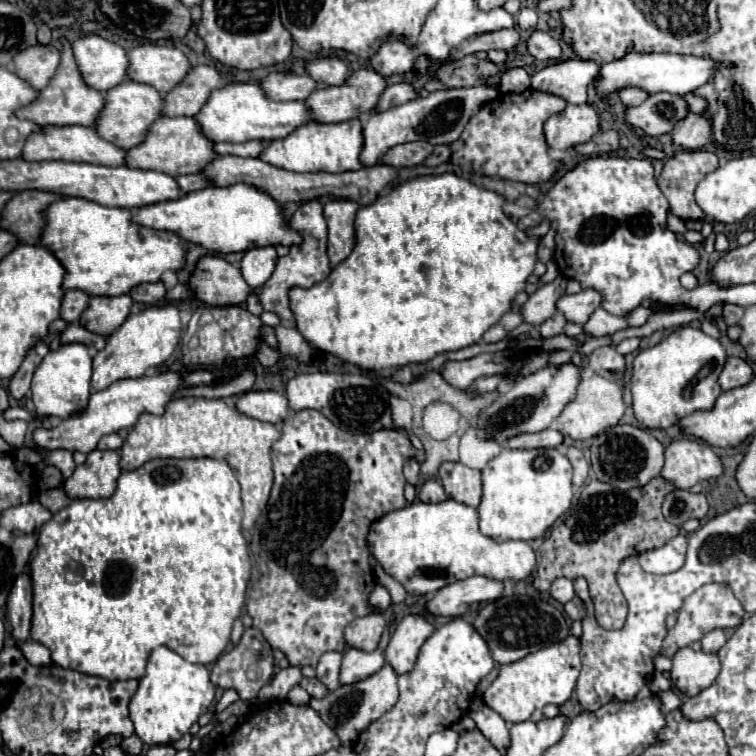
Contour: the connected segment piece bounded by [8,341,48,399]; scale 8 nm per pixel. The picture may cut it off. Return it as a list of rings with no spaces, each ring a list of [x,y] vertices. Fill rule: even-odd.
[[[40,341],[40,343],[36,345],[36,349],[32,349],[32,351],[26,355],[24,363],[22,363],[20,369],[16,371],[16,375],[10,379],[8,391],[10,391],[12,397],[22,399],[22,397],[30,391],[30,379],[32,379],[36,367],[40,365],[40,361],[44,359],[46,353],[48,353],[48,345],[46,345],[44,341]]]

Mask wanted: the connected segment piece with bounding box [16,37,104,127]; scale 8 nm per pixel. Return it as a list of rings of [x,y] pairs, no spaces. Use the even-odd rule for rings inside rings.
[[[60,37],[60,45],[62,45],[60,47],[62,59],[60,59],[60,69],[56,69],[56,77],[52,77],[52,81],[42,91],[38,91],[38,97],[30,105],[20,107],[16,111],[16,117],[28,119],[28,121],[42,125],[42,127],[44,125],[58,125],[58,127],[62,127],[62,125],[84,125],[84,127],[92,127],[98,111],[104,107],[104,93],[90,89],[82,81],[78,67],[74,63],[70,41],[66,37]]]

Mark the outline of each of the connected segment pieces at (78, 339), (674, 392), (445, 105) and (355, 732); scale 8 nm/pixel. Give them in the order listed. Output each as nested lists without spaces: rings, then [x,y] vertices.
[[[70,323],[70,325],[62,331],[60,341],[62,341],[62,343],[82,343],[82,345],[86,345],[86,347],[94,347],[96,351],[104,349],[104,345],[106,345],[106,337],[96,335],[96,333],[90,333],[88,329],[84,329],[84,327],[78,325],[78,323],[76,323],[76,325]]]
[[[680,327],[652,349],[640,351],[634,359],[630,389],[632,409],[638,423],[646,429],[670,429],[682,417],[694,411],[708,411],[722,393],[718,375],[726,363],[726,351],[718,339],[708,337],[702,329]]]
[[[480,83],[464,89],[442,89],[426,97],[416,97],[388,111],[372,113],[364,125],[364,149],[360,159],[368,167],[376,165],[380,157],[386,153],[386,149],[408,141],[428,141],[432,145],[448,145],[460,137],[468,119],[476,115],[482,105],[496,99],[498,93],[500,91],[492,83]]]
[[[384,665],[372,677],[352,685],[340,685],[336,691],[328,693],[324,699],[312,699],[310,707],[320,713],[320,719],[340,737],[342,745],[356,743],[358,735],[376,719],[380,719],[388,709],[392,709],[398,701],[398,675],[390,665]]]

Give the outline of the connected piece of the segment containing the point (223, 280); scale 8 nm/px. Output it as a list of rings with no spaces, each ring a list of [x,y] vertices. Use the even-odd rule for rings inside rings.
[[[204,255],[198,259],[188,287],[196,299],[204,301],[206,305],[218,307],[238,305],[246,301],[246,297],[252,293],[252,289],[242,279],[238,267],[214,255]]]

